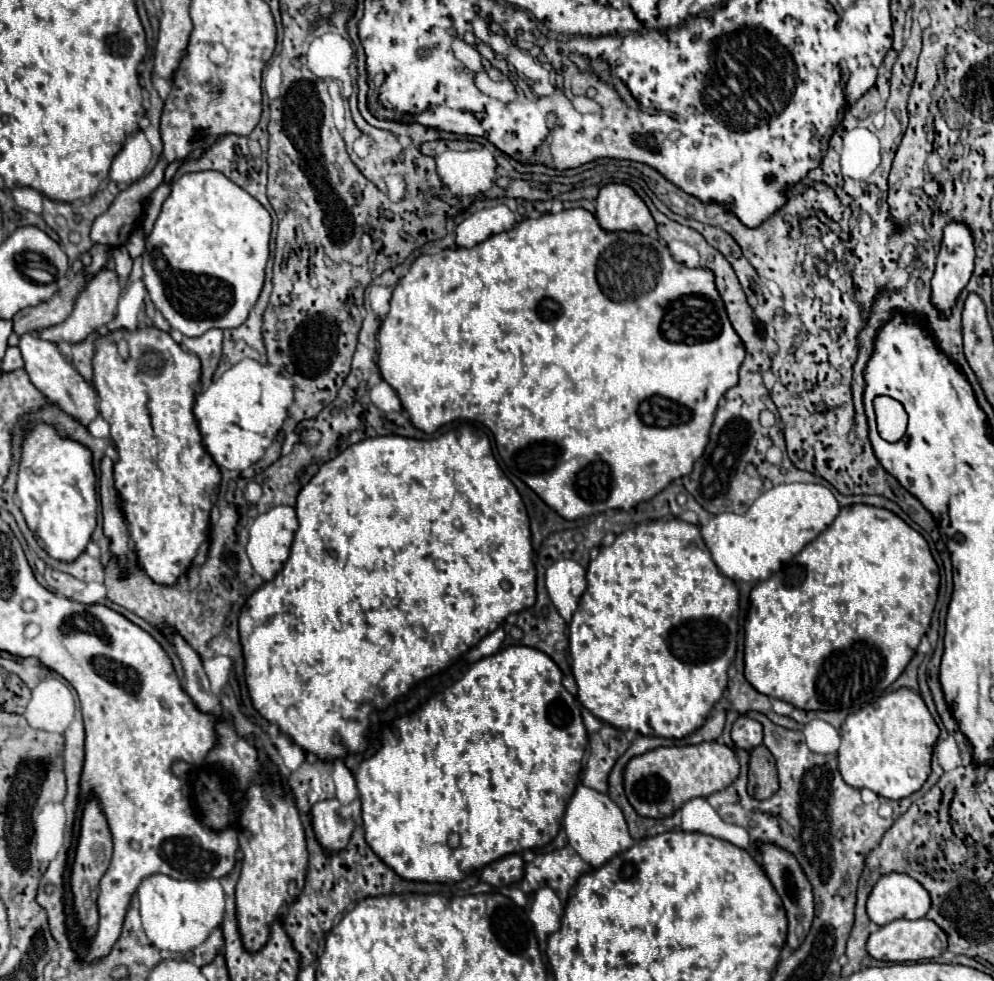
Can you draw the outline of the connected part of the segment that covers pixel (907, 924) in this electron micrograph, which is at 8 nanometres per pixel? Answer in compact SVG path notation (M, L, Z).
M921 918L915 922L913 920L895 920L895 922L885 924L879 930L875 930L867 942L867 952L873 958L885 960L885 962L931 960L931 958L939 958L945 950L947 950L947 934L937 924L933 924L933 920L929 920L929 918Z

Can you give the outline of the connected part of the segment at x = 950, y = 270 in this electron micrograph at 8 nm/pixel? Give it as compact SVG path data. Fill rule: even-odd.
M951 220L943 228L943 240L941 240L941 250L937 254L937 264L935 264L935 276L931 282L931 298L935 308L941 312L941 316L949 316L959 292L965 288L965 284L971 278L973 272L973 260L975 260L975 246L973 246L973 234L965 222Z

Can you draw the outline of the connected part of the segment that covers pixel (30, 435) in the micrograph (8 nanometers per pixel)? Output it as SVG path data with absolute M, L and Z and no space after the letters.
M29 422L21 442L21 462L17 474L17 504L43 550L57 558L75 560L91 540L97 520L97 478L93 456L81 442L61 436L55 426Z

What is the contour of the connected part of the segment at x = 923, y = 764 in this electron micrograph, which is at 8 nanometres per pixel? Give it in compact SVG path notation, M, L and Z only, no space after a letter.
M909 688L893 690L859 712L849 714L839 732L839 772L853 788L869 788L879 796L899 800L917 792L931 774L931 756L939 738L939 726L923 698Z

